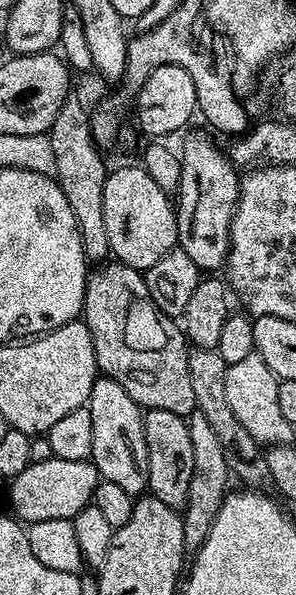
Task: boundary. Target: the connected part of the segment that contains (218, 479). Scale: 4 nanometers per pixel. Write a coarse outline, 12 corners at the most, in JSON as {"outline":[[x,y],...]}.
{"outline":[[188,417],[192,483],[181,510],[184,543],[196,551],[226,502],[232,474],[216,431]]}

